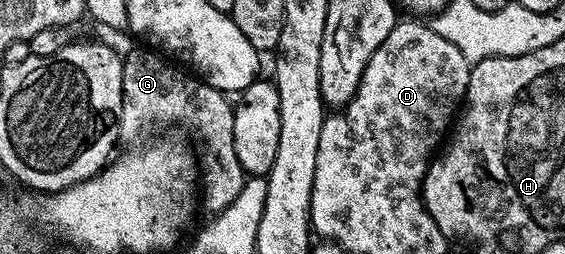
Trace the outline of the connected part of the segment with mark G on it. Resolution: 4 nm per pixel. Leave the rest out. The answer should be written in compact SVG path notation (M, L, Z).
M144 47L123 56L120 139L132 145L139 140L136 139L139 135L155 127L172 127L175 123L193 131L200 142L198 187L202 192L202 207L203 210L205 207L212 211L208 213L219 213L230 205L230 201L234 201L234 197L238 197L238 193L242 193L242 185L246 182L238 153L234 153L233 104L225 92L214 89L183 66L169 61L163 54Z

